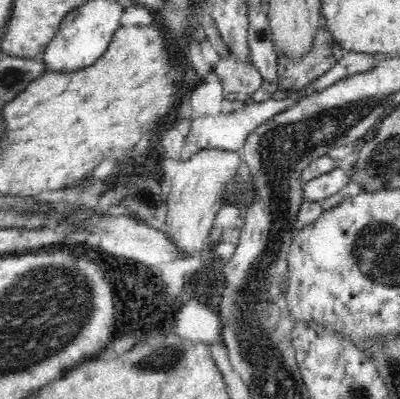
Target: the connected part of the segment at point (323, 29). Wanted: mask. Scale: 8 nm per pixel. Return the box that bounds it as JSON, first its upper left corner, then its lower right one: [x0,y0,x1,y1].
[251,20,345,102]

